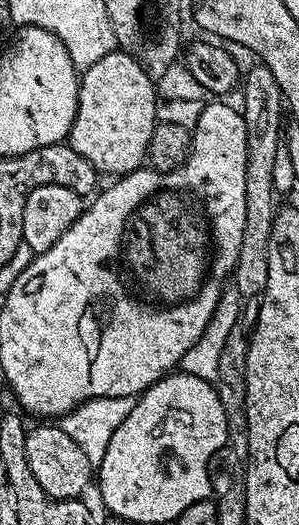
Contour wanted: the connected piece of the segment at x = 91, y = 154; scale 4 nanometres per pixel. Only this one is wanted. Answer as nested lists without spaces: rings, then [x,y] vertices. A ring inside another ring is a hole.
[[[118,48],[80,75],[77,111],[67,145],[102,175],[120,176],[142,169],[147,162],[145,153],[147,144],[151,144],[151,132],[158,123],[158,101],[154,79],[132,53]]]

